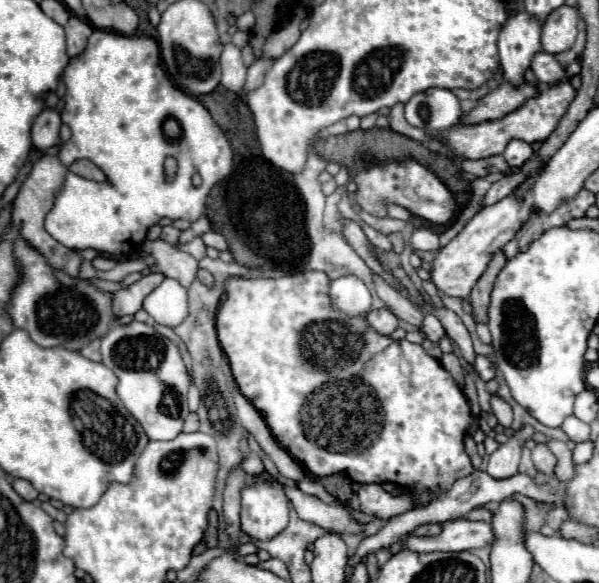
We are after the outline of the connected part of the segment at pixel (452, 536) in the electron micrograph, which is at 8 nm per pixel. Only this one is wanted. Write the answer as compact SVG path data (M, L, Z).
M456 519L442 525L442 533L436 537L404 537L404 549L412 549L416 553L430 551L466 551L484 547L494 541L494 531L490 523L484 521L468 521Z

